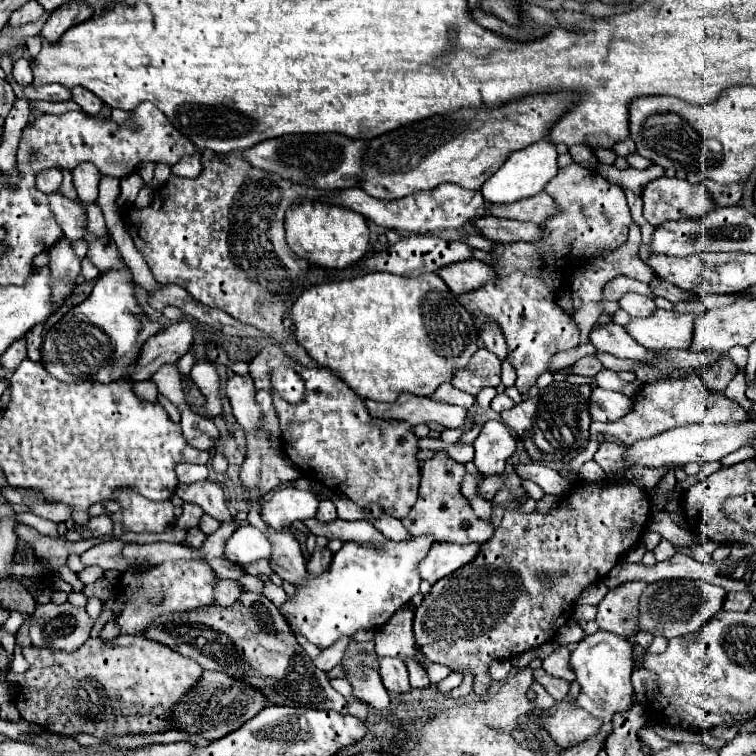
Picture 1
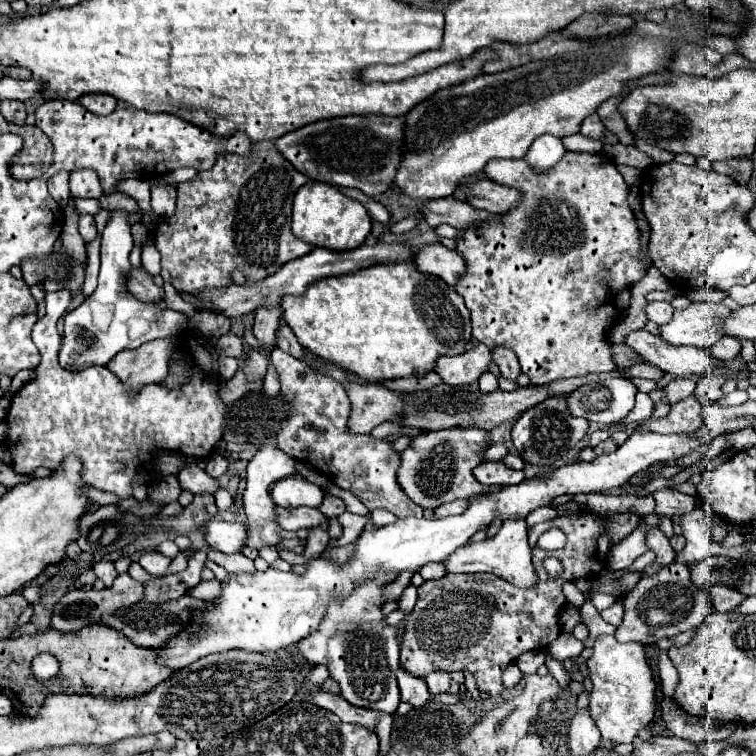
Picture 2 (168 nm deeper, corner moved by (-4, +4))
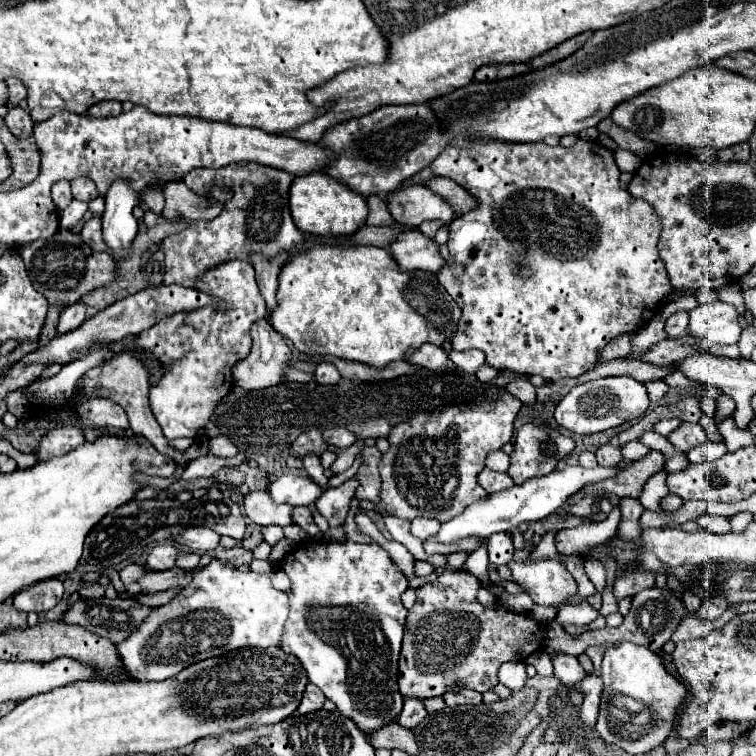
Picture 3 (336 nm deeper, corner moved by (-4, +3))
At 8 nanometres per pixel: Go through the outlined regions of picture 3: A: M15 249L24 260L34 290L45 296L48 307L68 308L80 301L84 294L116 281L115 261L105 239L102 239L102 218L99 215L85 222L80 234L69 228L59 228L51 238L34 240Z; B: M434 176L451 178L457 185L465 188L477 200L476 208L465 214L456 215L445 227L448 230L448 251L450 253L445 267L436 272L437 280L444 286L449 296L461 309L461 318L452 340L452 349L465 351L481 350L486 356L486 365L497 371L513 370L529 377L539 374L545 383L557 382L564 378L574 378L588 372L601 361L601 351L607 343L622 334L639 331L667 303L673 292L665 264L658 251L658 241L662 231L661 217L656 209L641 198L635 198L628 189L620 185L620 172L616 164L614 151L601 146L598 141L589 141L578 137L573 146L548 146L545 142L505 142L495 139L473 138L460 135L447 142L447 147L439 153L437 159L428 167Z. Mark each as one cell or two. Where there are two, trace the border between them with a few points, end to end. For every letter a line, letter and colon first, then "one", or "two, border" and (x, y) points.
A: two, border (80, 234), (80, 237), (92, 249), (110, 253)
B: one

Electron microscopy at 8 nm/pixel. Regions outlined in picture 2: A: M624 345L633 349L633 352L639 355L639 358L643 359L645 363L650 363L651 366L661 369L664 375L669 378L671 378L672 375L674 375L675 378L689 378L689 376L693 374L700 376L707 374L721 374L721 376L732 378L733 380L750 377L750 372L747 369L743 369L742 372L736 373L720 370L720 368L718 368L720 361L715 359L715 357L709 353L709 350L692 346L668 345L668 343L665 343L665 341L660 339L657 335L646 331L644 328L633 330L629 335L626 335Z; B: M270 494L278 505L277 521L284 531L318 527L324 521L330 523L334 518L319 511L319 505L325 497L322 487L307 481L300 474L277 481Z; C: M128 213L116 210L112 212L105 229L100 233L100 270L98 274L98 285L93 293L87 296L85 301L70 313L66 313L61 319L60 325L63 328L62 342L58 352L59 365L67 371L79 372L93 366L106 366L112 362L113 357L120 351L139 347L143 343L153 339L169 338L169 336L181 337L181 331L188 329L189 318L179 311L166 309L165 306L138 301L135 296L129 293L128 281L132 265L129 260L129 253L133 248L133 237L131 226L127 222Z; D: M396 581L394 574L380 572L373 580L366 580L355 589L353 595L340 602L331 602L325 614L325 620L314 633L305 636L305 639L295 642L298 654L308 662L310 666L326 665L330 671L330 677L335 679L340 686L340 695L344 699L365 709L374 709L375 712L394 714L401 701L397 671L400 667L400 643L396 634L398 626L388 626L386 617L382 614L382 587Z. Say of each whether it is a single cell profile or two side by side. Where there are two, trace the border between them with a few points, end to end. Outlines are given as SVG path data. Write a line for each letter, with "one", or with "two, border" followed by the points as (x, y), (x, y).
A: one
B: two, border (278, 507), (294, 508), (304, 505), (318, 508)
C: one
D: one

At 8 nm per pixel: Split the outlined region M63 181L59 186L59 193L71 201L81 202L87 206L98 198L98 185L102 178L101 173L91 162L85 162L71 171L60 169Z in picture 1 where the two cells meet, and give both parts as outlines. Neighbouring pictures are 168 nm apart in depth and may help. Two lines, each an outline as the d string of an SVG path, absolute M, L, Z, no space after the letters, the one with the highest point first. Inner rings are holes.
M85 162L71 170L73 185L78 195L78 202L87 206L98 198L98 185L102 178L101 173L91 162Z
M60 169L61 174L63 175L63 181L59 186L59 193L66 197L66 199L70 199L71 201L77 201L78 195L75 189L75 185L73 185L73 173L68 169Z

